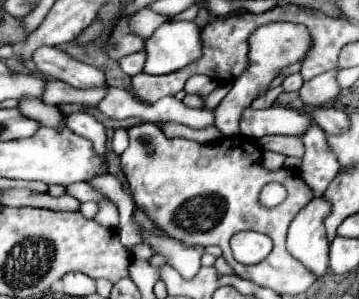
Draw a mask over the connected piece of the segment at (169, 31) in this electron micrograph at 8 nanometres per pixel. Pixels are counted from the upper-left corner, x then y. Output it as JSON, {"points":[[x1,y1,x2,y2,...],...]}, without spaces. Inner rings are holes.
{"points":[[164,23,146,39,144,73,166,75,178,71,198,59,200,47,200,27,196,23]]}

